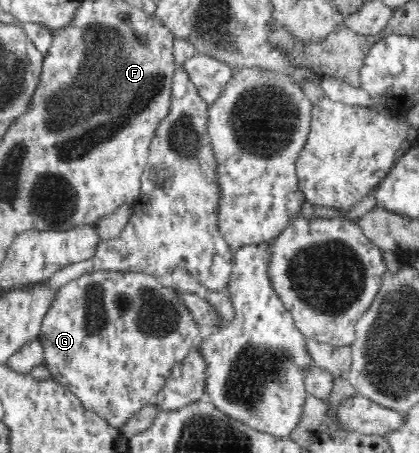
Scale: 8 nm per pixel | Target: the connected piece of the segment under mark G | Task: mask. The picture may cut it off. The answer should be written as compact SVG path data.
M93 271L90 273L83 273L81 276L69 281L66 285L55 291L55 295L53 295L50 300L49 308L44 314L38 340L42 343L44 348L44 363L49 369L49 372L51 372L53 378L59 381L65 388L74 392L75 395L81 399L85 408L90 411L95 411L99 416L109 421L111 425L119 428L119 426L140 408L153 404L153 399L165 386L172 368L178 362L181 362L181 360L185 360L195 347L198 334L199 331L196 322L192 319L191 313L182 305L177 295L175 295L174 288L165 287L157 281L156 277L140 272Z

